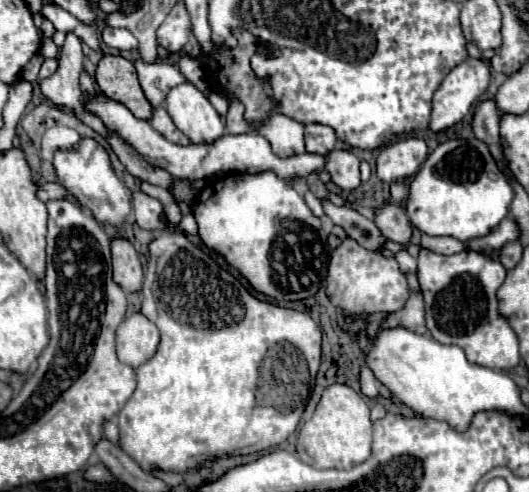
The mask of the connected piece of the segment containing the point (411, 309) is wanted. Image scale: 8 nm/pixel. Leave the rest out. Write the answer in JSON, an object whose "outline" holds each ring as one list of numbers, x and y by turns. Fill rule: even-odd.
{"outline":[[411,294,407,300,407,306,395,314,389,314,387,320,381,326,403,326,407,330,413,330,417,334,425,334,425,310,423,310,423,296]]}

